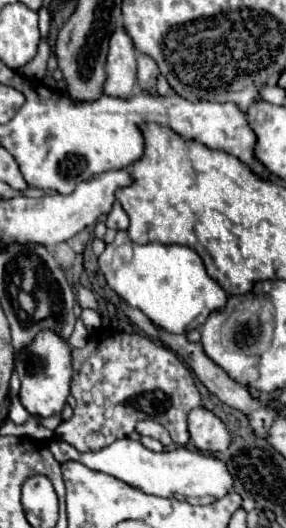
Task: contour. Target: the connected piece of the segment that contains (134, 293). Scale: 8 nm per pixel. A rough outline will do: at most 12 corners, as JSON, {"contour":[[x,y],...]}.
{"contour":[[133,243],[99,255],[107,285],[167,333],[227,303],[183,245]]}

